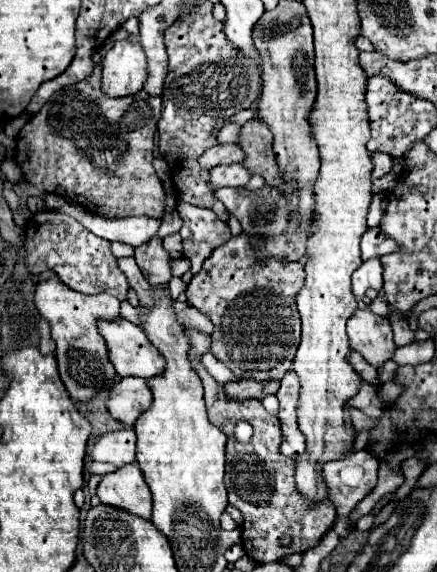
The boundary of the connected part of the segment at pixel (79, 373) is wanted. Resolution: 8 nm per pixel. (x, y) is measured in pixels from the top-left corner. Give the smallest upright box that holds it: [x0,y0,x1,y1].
[35,277,119,403]

